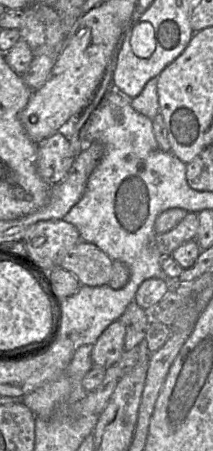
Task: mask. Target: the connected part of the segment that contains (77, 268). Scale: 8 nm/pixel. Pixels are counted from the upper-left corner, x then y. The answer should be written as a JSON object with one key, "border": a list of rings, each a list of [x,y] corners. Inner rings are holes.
{"border":[[[80,241],[63,255],[59,267],[73,273],[81,285],[96,287],[110,282],[113,260],[93,243]]]}

